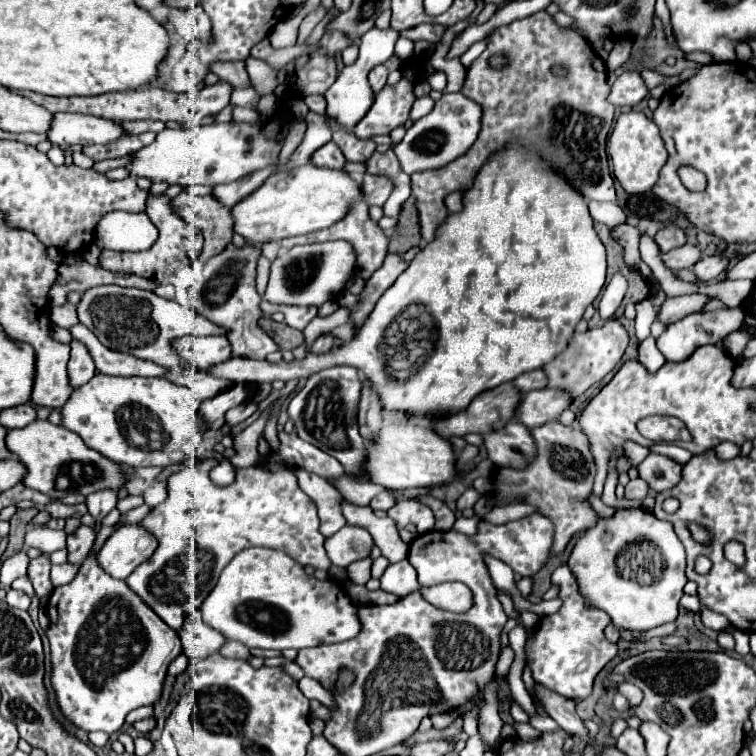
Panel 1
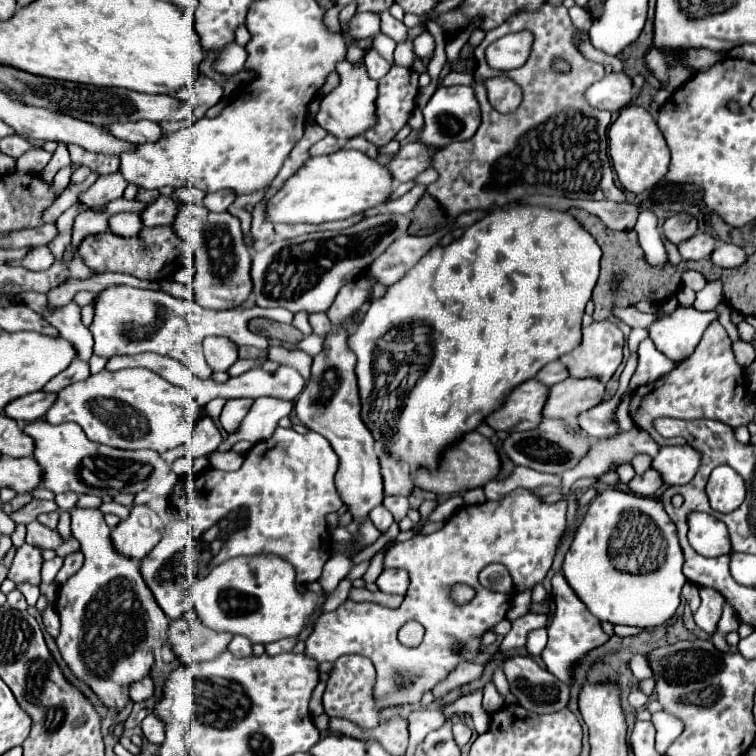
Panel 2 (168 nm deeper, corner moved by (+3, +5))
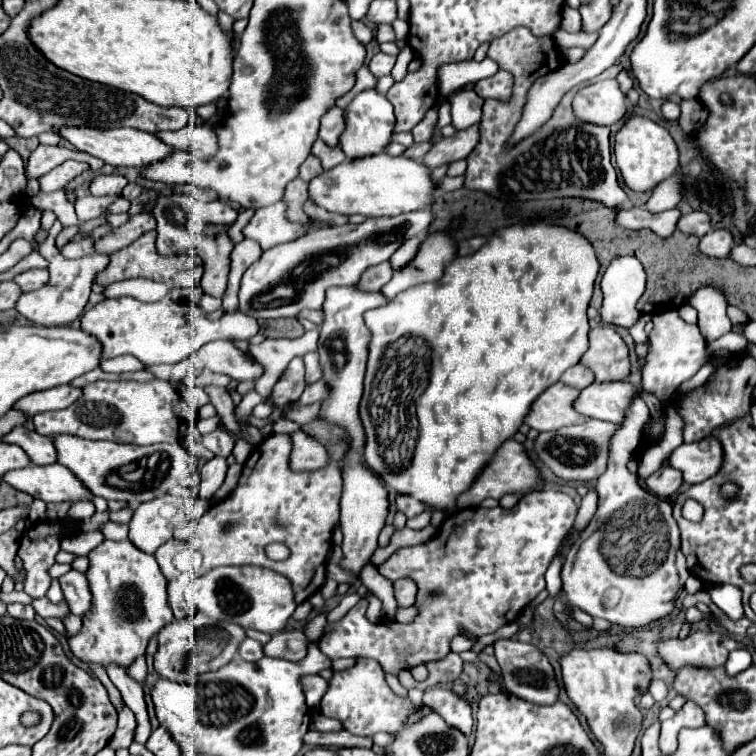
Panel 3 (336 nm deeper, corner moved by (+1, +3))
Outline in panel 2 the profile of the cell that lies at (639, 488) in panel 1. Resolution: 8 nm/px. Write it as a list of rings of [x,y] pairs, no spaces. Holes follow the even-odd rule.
[[[649,469],[643,475],[635,475],[629,483],[631,491],[643,497],[655,497],[659,493],[659,489],[663,487],[663,479],[659,477],[659,471]]]

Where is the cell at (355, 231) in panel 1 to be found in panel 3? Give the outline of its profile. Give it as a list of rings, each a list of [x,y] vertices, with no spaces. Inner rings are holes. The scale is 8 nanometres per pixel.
[[[293,179],[283,195],[283,203],[285,203],[285,217],[293,223],[301,223],[301,225],[311,225],[313,221],[307,217],[307,213],[303,211],[303,201],[305,201],[305,191],[307,191],[307,183],[301,179]]]

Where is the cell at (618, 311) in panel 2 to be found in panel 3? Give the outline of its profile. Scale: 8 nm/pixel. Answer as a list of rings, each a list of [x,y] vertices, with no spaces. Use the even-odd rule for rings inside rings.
[[[617,257],[611,261],[601,279],[603,307],[601,319],[619,325],[633,327],[643,313],[637,311],[637,299],[645,291],[646,273],[641,263],[633,257]]]

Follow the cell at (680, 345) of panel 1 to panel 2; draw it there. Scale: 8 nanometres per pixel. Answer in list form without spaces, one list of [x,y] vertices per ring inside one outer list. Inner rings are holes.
[[[677,307],[673,313],[661,313],[649,325],[649,337],[663,355],[673,361],[683,361],[695,351],[713,319],[715,311],[701,313],[693,307]]]

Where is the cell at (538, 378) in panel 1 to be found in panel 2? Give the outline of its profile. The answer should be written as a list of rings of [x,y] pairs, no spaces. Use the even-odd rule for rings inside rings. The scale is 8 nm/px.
[[[553,361],[553,363],[549,363],[549,365],[545,365],[539,373],[537,373],[537,381],[541,381],[541,383],[545,383],[545,385],[555,385],[555,383],[559,383],[559,381],[565,381],[569,377],[569,373],[567,373],[567,367],[561,363],[561,361]]]

